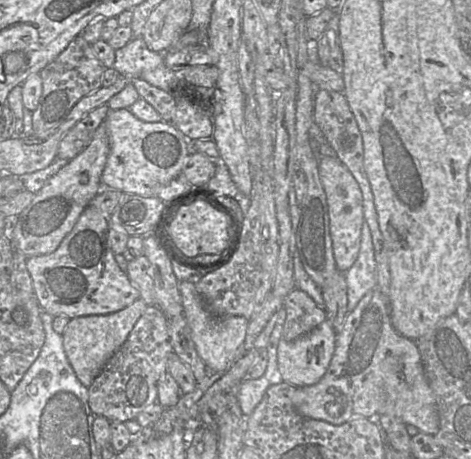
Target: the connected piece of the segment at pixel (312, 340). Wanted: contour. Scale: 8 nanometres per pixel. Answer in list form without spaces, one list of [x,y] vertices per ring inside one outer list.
[[[325,321],[299,338],[293,340],[282,338],[277,347],[277,364],[283,381],[295,387],[310,386],[320,382],[335,352],[337,334],[331,323]]]

